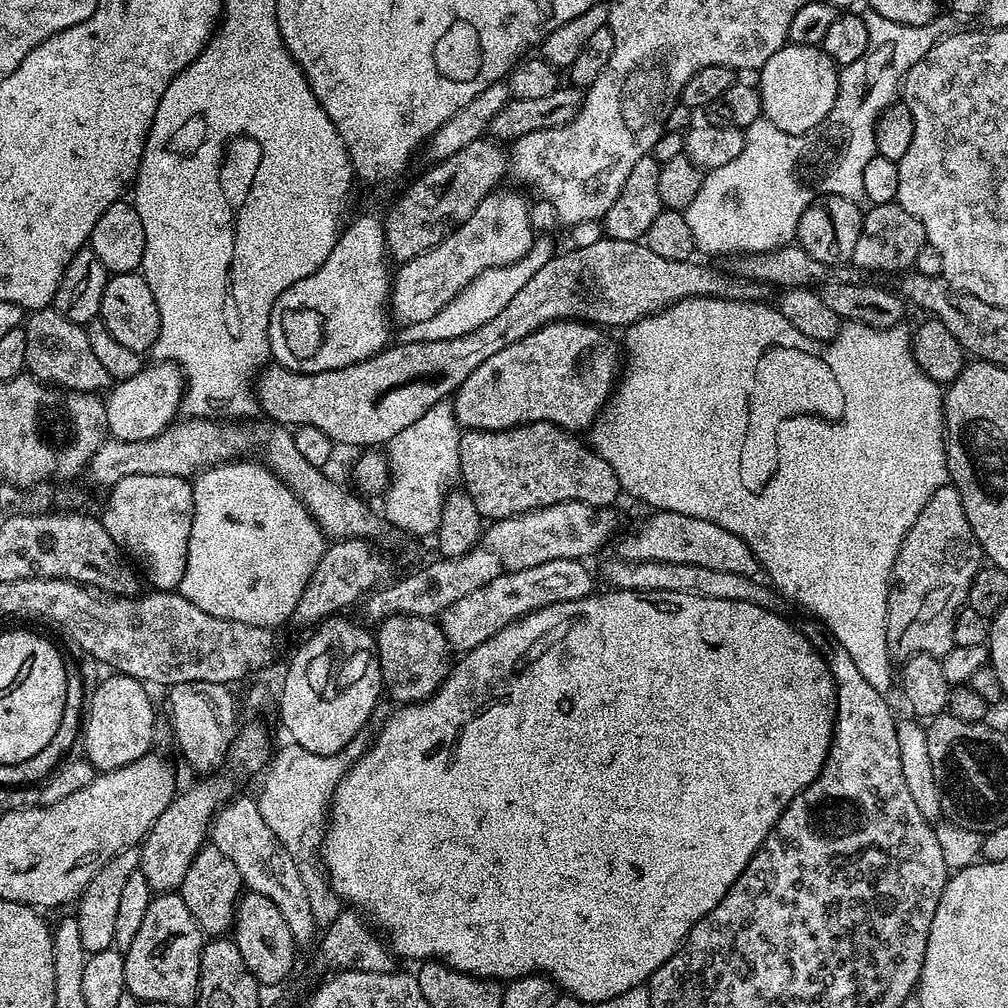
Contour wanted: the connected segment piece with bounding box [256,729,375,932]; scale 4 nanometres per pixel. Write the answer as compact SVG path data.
M364 729L356 736L354 743L334 755L320 755L298 744L285 743L286 746L271 755L260 794L256 796L256 804L264 823L283 844L298 870L308 895L314 924L320 932L329 929L344 910L344 901L332 889L320 855L332 796L341 778L352 764L368 752L374 740L375 735L369 729Z

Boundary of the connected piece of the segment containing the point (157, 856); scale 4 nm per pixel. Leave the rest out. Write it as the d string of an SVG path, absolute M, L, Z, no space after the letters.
M218 775L200 778L193 788L188 788L185 792L183 789L172 799L170 806L162 810L152 829L144 835L138 848L138 872L141 877L144 875L148 879L153 893L175 892L179 889L182 878L186 878L186 870L190 870L190 862L194 862L194 858L209 839L209 828L212 827L217 812L233 799L231 782Z

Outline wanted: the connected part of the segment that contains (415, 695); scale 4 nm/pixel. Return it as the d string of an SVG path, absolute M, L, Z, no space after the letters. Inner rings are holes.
M392 616L375 629L376 653L380 659L380 673L386 689L397 705L419 701L436 691L448 675L450 649L444 631L435 619L426 616Z

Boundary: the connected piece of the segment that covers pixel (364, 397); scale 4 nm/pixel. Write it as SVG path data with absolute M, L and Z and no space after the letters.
M599 238L593 244L584 244L581 248L572 248L569 252L562 251L559 254L552 256L546 265L542 266L542 270L538 270L534 274L534 278L527 282L518 294L514 295L509 303L490 322L479 326L476 330L470 331L462 337L450 338L446 341L432 341L432 342L410 342L409 344L393 343L391 346L384 349L382 352L370 357L368 360L362 361L360 364L347 364L345 368L325 368L323 370L303 370L304 372L296 372L295 367L285 366L283 363L275 364L269 362L264 365L262 375L255 381L254 391L256 393L256 403L259 411L265 412L269 421L285 426L318 426L318 430L323 430L329 438L332 439L333 445L340 446L340 444L353 444L356 450L372 450L377 446L387 445L394 438L394 434L398 434L401 430L406 430L406 426L410 426L414 422L418 422L418 418L422 418L422 414L426 414L426 410L430 410L430 406L447 401L449 397L455 393L462 382L466 382L466 378L474 370L478 370L478 366L482 366L482 362L486 362L486 358L498 354L498 350L506 350L506 346L514 346L514 342L518 342L522 338L526 338L534 330L538 330L543 324L553 324L555 320L578 320L587 322L597 326L607 326L609 329L620 328L619 330L627 329L628 325L636 324L642 318L652 315L653 312L660 312L664 308L670 307L671 304L676 304L686 297L692 296L716 296L720 300L742 301L744 303L763 303L769 301L770 292L772 292L771 285L758 282L757 280L743 279L740 276L734 276L731 273L718 272L708 266L698 264L696 260L671 260L670 258L662 258L659 254L654 254L654 250L650 250L647 244L638 240L610 240L607 238Z

